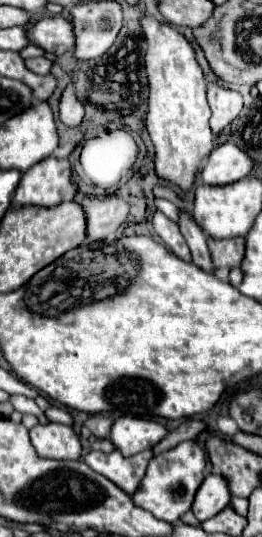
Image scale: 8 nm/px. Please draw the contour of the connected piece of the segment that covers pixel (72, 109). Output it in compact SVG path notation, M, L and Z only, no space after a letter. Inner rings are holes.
M68 84L62 92L60 98L60 122L68 128L78 126L84 118L84 104L78 102L76 92L74 92L74 84Z

